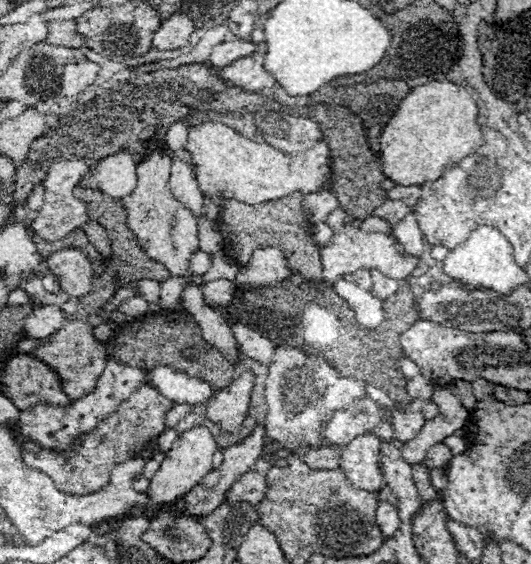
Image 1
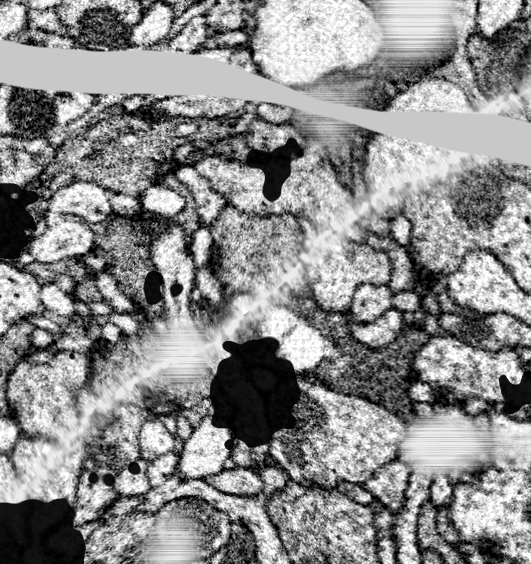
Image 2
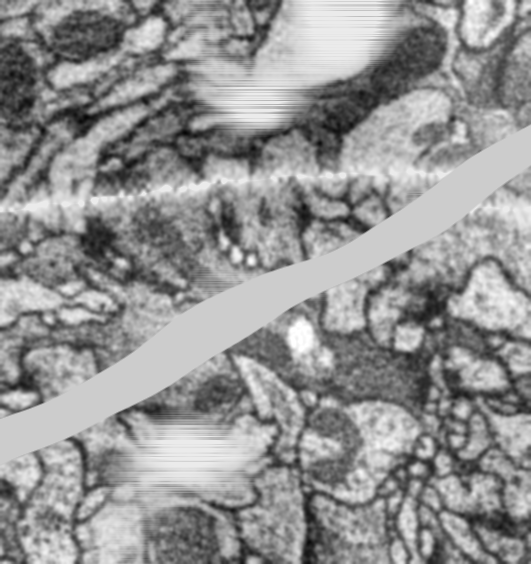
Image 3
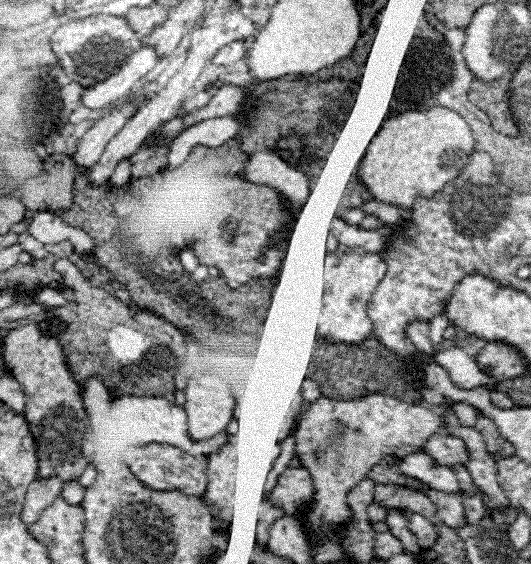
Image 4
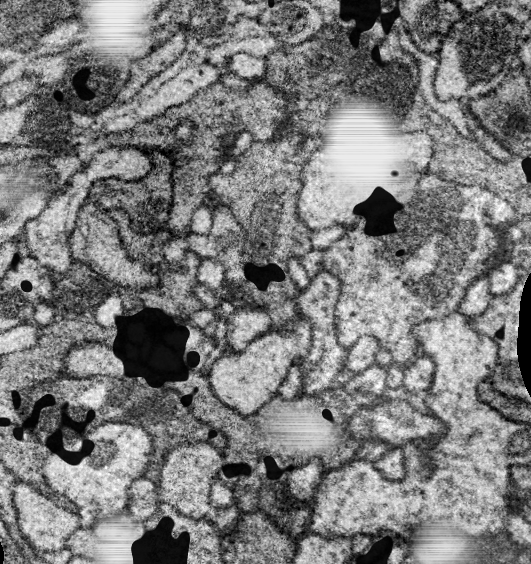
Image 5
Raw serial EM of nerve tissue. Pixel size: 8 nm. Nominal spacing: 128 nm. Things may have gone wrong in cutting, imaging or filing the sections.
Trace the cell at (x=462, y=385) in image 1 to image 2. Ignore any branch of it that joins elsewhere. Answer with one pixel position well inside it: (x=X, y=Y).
(x=483, y=422)

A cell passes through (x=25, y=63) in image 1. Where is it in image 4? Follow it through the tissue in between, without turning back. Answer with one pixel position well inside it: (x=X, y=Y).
(x=37, y=103)

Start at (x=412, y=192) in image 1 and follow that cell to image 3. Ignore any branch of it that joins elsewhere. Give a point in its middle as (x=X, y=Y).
(x=361, y=189)

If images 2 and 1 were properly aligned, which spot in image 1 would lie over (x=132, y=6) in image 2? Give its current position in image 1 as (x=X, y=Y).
(x=144, y=24)

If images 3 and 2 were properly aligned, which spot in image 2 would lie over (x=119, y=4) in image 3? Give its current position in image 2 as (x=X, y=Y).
(x=124, y=5)

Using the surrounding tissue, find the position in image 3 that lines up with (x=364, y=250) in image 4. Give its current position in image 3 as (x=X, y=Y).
(x=336, y=226)

